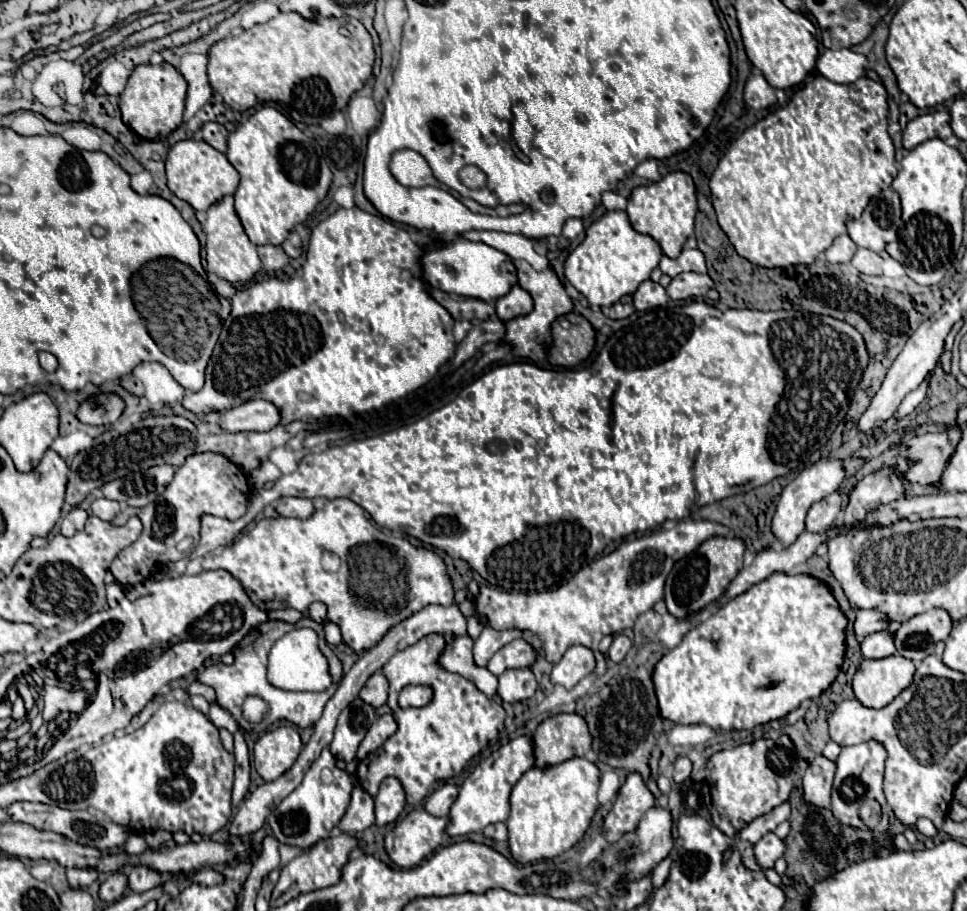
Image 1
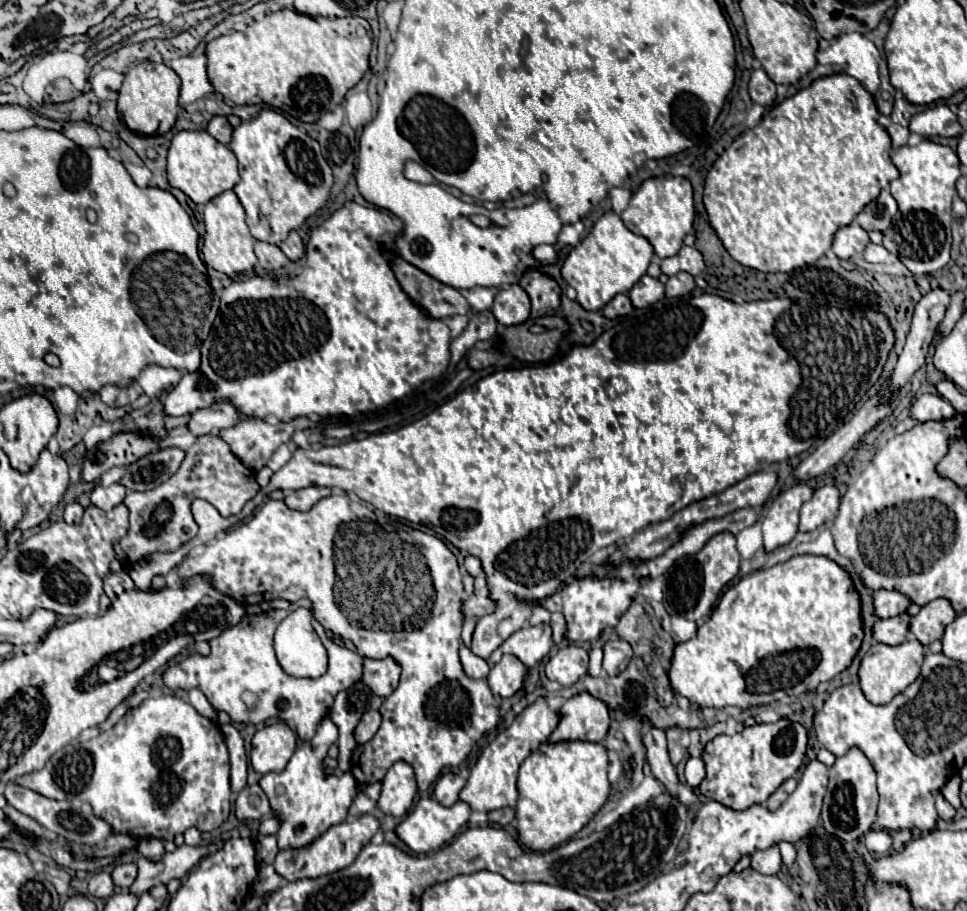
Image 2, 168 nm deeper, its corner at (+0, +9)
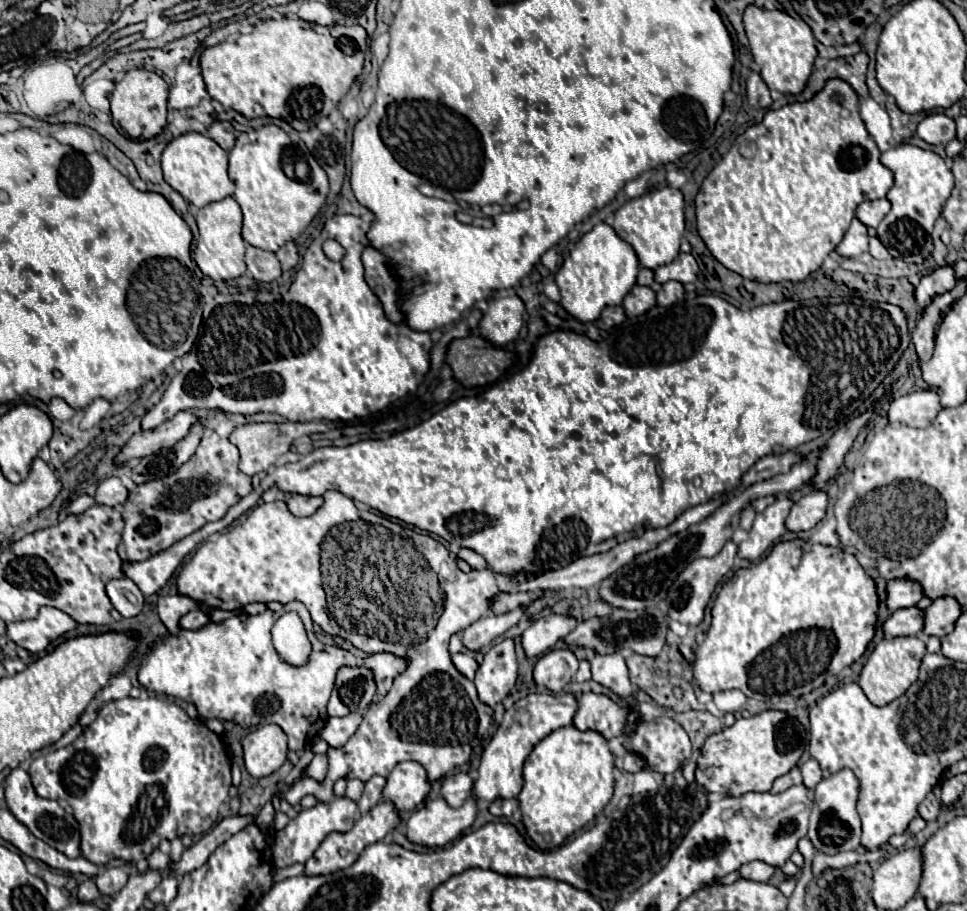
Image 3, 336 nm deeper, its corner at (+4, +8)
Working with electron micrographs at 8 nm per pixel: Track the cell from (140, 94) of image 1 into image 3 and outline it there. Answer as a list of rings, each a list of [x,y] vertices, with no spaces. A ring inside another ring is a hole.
[[[145,68],[129,70],[123,76],[123,80],[119,80],[115,84],[115,90],[111,94],[111,116],[121,126],[121,130],[129,134],[129,138],[149,140],[165,128],[167,96],[169,96],[169,86],[165,84],[165,80],[159,74],[149,72]]]

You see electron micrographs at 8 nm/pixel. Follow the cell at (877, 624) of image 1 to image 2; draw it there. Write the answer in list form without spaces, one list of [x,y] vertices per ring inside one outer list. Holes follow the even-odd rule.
[[[875,591],[873,593],[873,609],[875,617],[885,619],[885,617],[897,617],[905,613],[905,609],[911,605],[911,601],[901,595],[899,591]]]

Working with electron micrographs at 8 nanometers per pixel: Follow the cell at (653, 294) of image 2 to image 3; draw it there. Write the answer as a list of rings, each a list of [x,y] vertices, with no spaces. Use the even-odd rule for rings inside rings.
[[[633,286],[633,290],[623,300],[623,308],[629,318],[641,316],[653,306],[655,306],[655,292],[647,286]]]

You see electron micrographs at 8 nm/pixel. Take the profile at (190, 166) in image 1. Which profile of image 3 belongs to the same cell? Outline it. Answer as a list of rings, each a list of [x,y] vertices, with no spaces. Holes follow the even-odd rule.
[[[187,132],[171,140],[161,156],[161,166],[165,181],[197,208],[223,200],[235,190],[235,184],[227,176],[227,152],[217,142],[199,132]]]

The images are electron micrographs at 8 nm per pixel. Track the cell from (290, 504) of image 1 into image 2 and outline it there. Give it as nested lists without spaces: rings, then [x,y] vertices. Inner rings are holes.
[[[305,487],[299,491],[289,491],[285,495],[285,505],[295,511],[309,511],[319,499],[329,495],[331,495],[329,487]]]

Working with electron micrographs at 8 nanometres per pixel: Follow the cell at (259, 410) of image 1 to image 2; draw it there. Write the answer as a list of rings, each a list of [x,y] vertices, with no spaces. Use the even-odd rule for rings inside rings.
[[[213,403],[207,409],[195,411],[189,421],[189,429],[195,435],[207,435],[213,431],[221,431],[227,427],[233,427],[241,421],[241,411],[233,407],[231,403]]]

